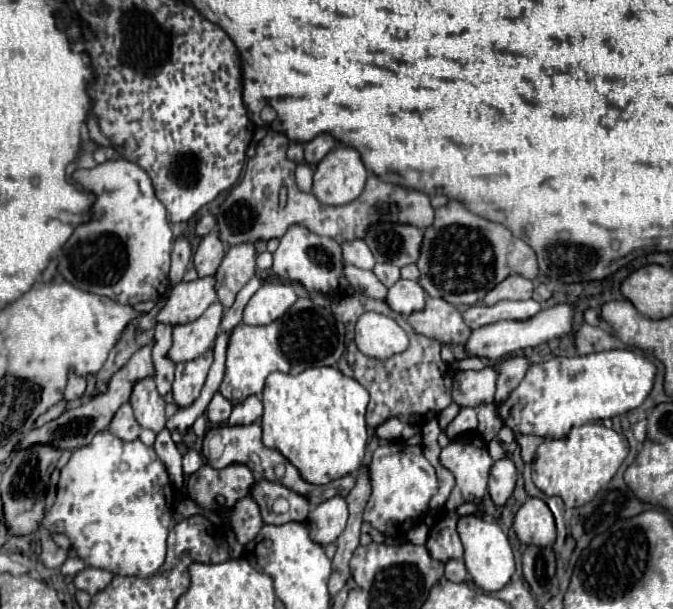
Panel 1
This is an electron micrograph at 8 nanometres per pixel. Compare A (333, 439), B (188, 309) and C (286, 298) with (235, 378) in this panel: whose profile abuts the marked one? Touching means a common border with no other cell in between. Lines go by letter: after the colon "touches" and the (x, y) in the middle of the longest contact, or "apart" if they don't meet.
A: touches (292, 373)
B: apart
C: touches (274, 319)

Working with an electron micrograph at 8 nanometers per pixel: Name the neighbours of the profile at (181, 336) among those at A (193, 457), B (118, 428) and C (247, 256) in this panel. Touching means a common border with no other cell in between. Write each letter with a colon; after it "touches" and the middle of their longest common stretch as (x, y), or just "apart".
A: apart
B: apart
C: touches (221, 303)

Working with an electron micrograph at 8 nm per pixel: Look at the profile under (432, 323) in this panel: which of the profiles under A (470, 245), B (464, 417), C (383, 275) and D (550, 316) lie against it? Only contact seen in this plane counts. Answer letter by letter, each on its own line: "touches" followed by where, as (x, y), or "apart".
A: touches (445, 300)
B: apart
C: apart
D: touches (467, 338)

